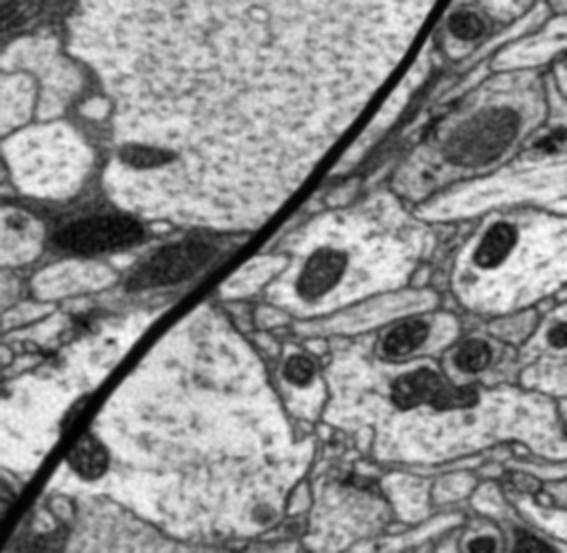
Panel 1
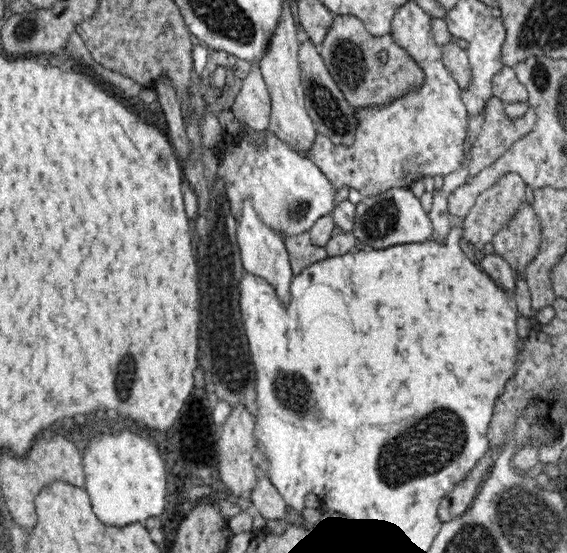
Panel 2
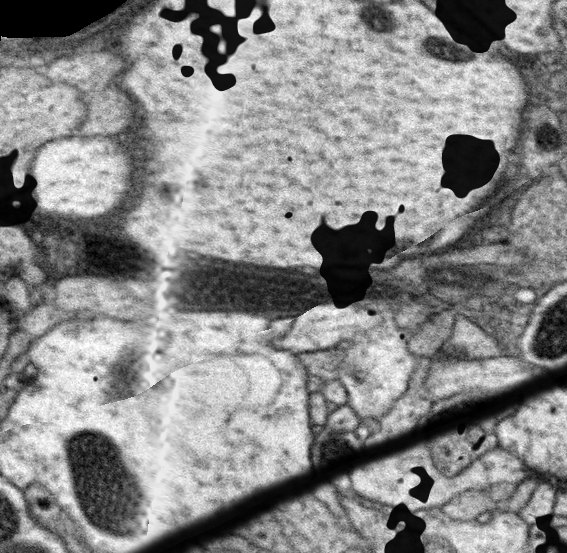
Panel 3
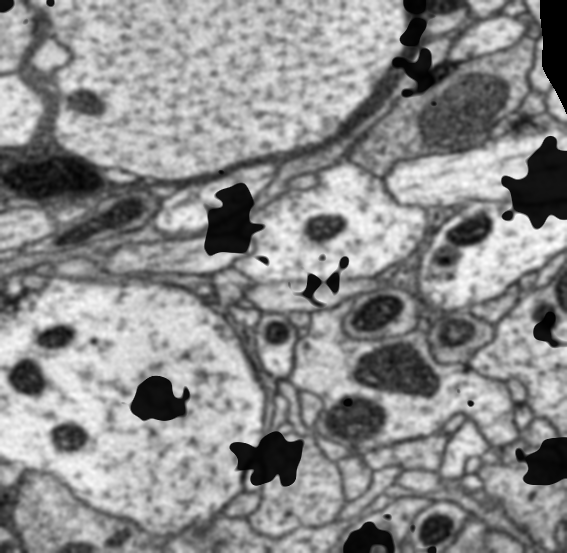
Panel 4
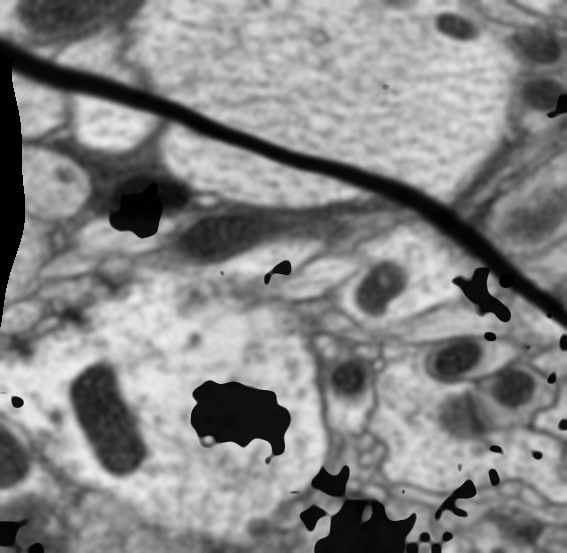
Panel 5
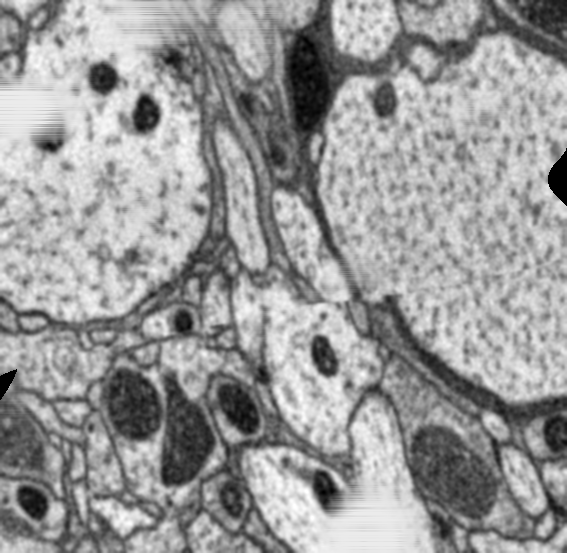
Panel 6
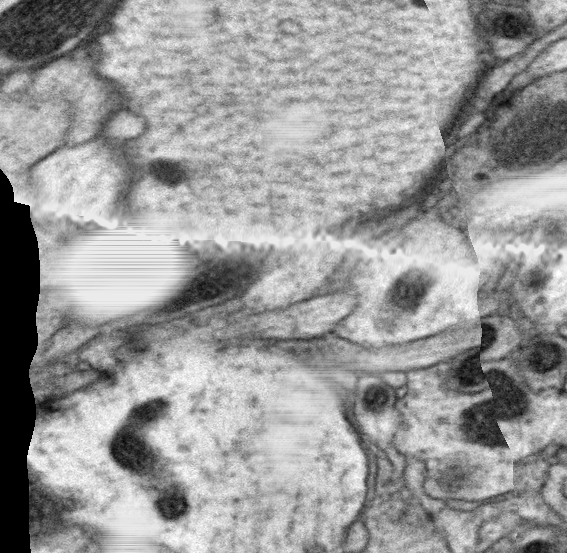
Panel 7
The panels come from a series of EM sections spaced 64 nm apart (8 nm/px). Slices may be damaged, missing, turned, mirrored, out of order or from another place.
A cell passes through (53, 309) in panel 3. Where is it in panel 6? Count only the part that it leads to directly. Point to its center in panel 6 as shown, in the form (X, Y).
(200, 0)

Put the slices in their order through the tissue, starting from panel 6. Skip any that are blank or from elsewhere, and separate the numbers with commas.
6, 4, 7, 1, 5, 2, 3

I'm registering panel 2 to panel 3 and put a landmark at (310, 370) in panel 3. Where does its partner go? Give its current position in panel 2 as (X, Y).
(305, 255)

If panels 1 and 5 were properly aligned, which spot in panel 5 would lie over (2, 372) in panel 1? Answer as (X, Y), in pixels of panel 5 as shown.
(26, 330)

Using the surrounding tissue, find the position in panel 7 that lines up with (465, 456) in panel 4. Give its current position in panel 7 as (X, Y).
(565, 480)

